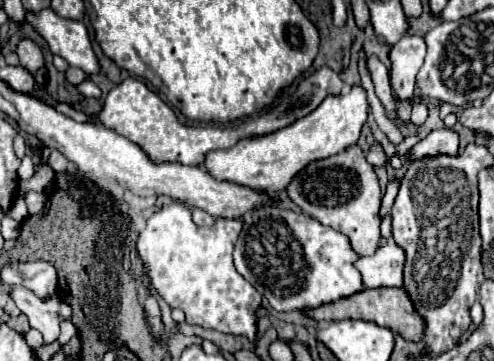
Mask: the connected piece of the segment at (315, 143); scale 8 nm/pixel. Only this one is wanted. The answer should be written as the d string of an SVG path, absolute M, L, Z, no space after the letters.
M352 86L348 92L338 96L328 96L312 114L296 120L292 126L278 130L276 134L266 134L264 138L246 138L228 150L212 150L204 168L220 180L230 180L236 184L252 184L252 188L262 190L284 190L288 182L304 168L308 162L322 160L338 154L340 150L358 142L360 132L368 118L368 98L362 86Z

